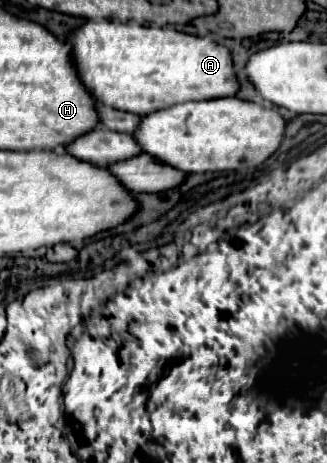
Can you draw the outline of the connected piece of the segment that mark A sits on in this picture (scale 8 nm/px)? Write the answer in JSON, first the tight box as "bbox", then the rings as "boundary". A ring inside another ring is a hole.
{"bbox":[69,20,241,116],"boundary":[[[107,20],[87,22],[71,34],[69,46],[79,74],[95,100],[139,116],[179,102],[235,96],[241,88],[233,70],[233,54],[225,46],[173,28]]]}

